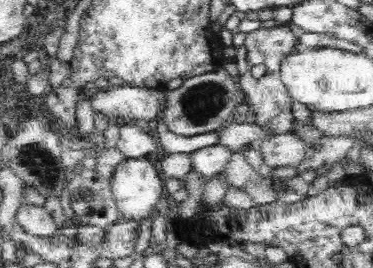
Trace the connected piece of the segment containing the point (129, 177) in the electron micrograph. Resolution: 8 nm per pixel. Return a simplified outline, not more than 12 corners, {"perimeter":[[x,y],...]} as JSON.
{"perimeter":[[124,158],[111,175],[121,220],[143,220],[165,194],[154,162]]}

